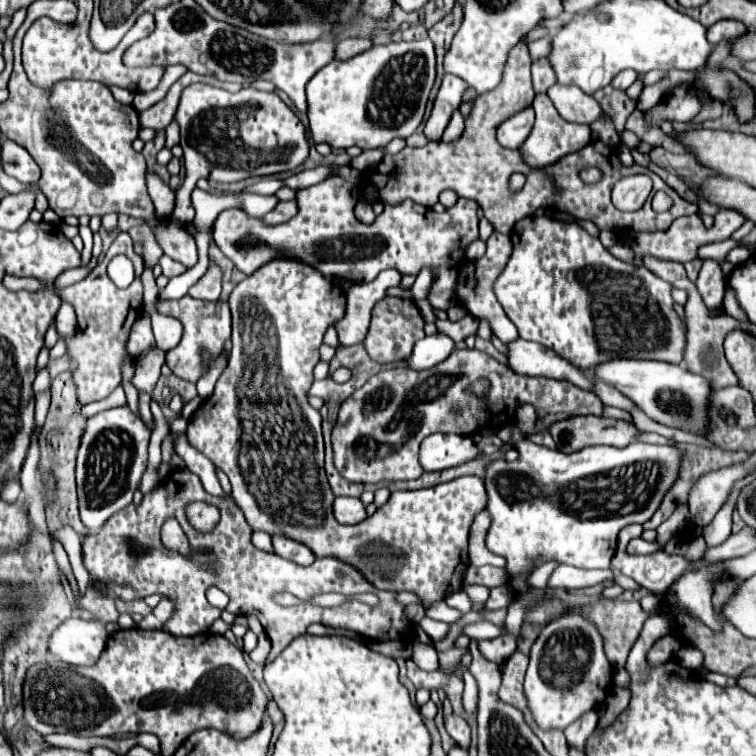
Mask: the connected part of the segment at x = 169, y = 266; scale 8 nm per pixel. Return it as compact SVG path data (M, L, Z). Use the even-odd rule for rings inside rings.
M163 255L163 257L161 257L159 265L161 265L161 269L163 269L163 275L165 275L165 277L169 277L169 279L187 271L187 267L185 267L185 265L181 265L181 263L177 263L177 261L169 259L167 255Z

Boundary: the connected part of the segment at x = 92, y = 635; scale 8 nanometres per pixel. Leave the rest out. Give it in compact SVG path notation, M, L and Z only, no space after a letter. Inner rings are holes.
M67 619L49 639L49 651L69 665L95 665L107 647L109 633L99 621Z

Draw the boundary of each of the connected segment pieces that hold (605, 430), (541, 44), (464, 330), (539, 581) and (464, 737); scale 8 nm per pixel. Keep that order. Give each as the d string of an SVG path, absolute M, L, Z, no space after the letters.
M569 417L551 423L547 433L555 439L557 449L563 453L575 453L589 445L609 445L609 447L625 447L633 441L637 429L635 425L609 417Z
M539 39L539 41L529 43L529 55L531 55L533 61L535 61L537 57L539 57L539 59L541 59L541 57L547 57L547 53L549 53L549 39Z
M467 313L461 321L451 322L449 319L437 319L435 325L437 331L453 337L455 343L457 343L457 341L463 341L469 335L475 335L477 333L477 327L479 327L479 321L477 321L477 317L473 317L471 313Z
M549 561L549 563L543 563L541 567L537 567L533 571L533 575L529 575L529 585L537 587L537 589L547 589L547 581L551 577L551 573L559 567L557 561Z
M455 713L447 715L447 717L445 717L445 729L447 729L447 733L449 733L459 745L469 747L469 743L471 743L471 731L469 731L467 721L465 721L461 715L455 715Z

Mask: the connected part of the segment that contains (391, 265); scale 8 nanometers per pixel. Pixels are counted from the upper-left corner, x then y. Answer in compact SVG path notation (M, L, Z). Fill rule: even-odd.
M331 177L331 179L325 179L317 185L307 187L303 191L297 191L295 201L297 201L297 215L291 221L287 221L283 225L275 225L275 227L265 225L261 219L247 217L239 209L225 209L213 223L215 245L245 275L251 275L253 271L257 271L257 267L265 265L267 261L271 261L275 257L301 259L303 263L317 267L329 279L349 279L353 283L373 281L383 269L397 269L401 275L415 275L415 277L419 275L421 269L431 269L433 281L428 296L430 304L434 308L449 309L451 301L453 301L453 305L457 303L453 289L457 283L459 265L457 265L457 261L451 259L451 251L455 251L459 247L463 249L469 243L473 243L475 239L479 239L479 229L477 229L477 225L479 225L479 217L477 217L479 203L477 201L459 197L459 201L453 207L449 207L445 213L439 215L429 207L419 207L417 203L405 199L403 203L396 206L384 205L383 213L369 225L355 219L353 207L358 202L356 188L353 183L347 183L343 177Z

